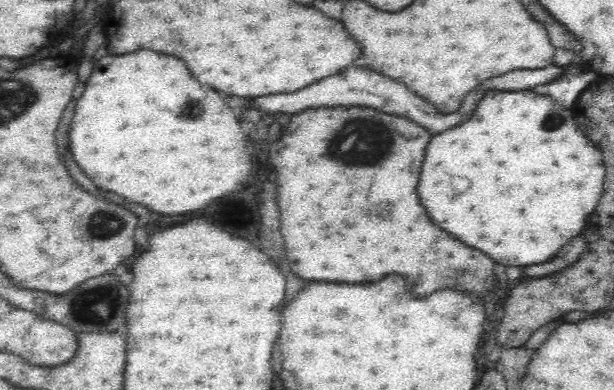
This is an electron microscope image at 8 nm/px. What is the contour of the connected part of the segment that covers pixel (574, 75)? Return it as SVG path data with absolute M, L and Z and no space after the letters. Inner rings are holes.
M583 64L567 65L567 73L553 83L538 85L535 93L549 95L565 109L573 109L581 93L589 87L589 83L597 77L597 72L585 68Z

